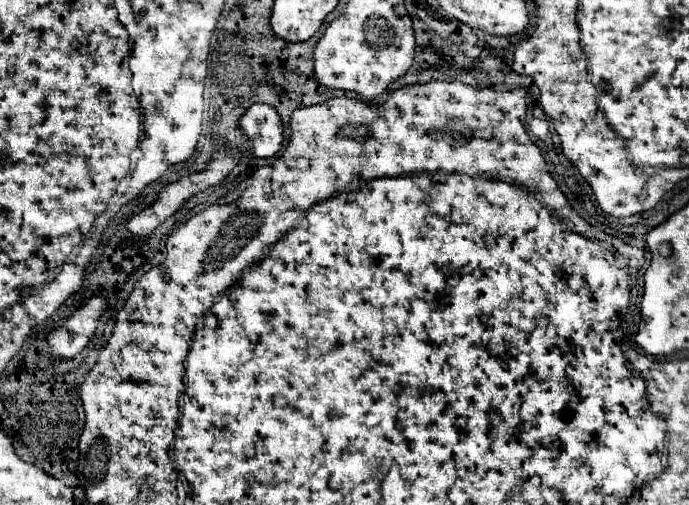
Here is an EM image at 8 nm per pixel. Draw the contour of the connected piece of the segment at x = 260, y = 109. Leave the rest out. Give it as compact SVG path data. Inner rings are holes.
M252 104L240 118L240 128L252 144L252 152L258 158L272 158L284 140L284 126L280 114L268 104Z

